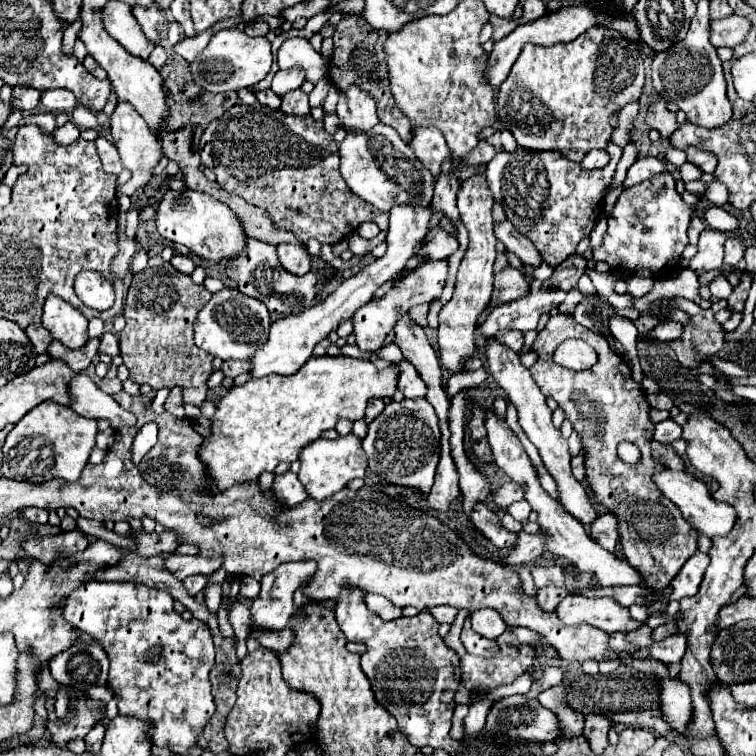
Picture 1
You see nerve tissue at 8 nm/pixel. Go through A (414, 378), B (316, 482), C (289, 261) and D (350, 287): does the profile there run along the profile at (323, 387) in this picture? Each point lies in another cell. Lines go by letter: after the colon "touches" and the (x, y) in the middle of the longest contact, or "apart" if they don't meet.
A: touches (397, 376)
B: touches (305, 445)
C: apart
D: touches (284, 375)

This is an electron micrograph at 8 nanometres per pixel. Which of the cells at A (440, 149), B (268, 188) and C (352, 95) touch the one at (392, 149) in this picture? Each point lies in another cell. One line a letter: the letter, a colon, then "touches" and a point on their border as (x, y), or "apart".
A: touches (419, 160)
B: touches (351, 189)
C: touches (363, 132)

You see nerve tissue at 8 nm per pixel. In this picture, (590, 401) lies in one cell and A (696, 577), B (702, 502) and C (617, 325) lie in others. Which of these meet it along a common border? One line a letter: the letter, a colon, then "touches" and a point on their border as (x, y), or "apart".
A: touches (681, 568)
B: touches (672, 501)
C: touches (630, 371)

